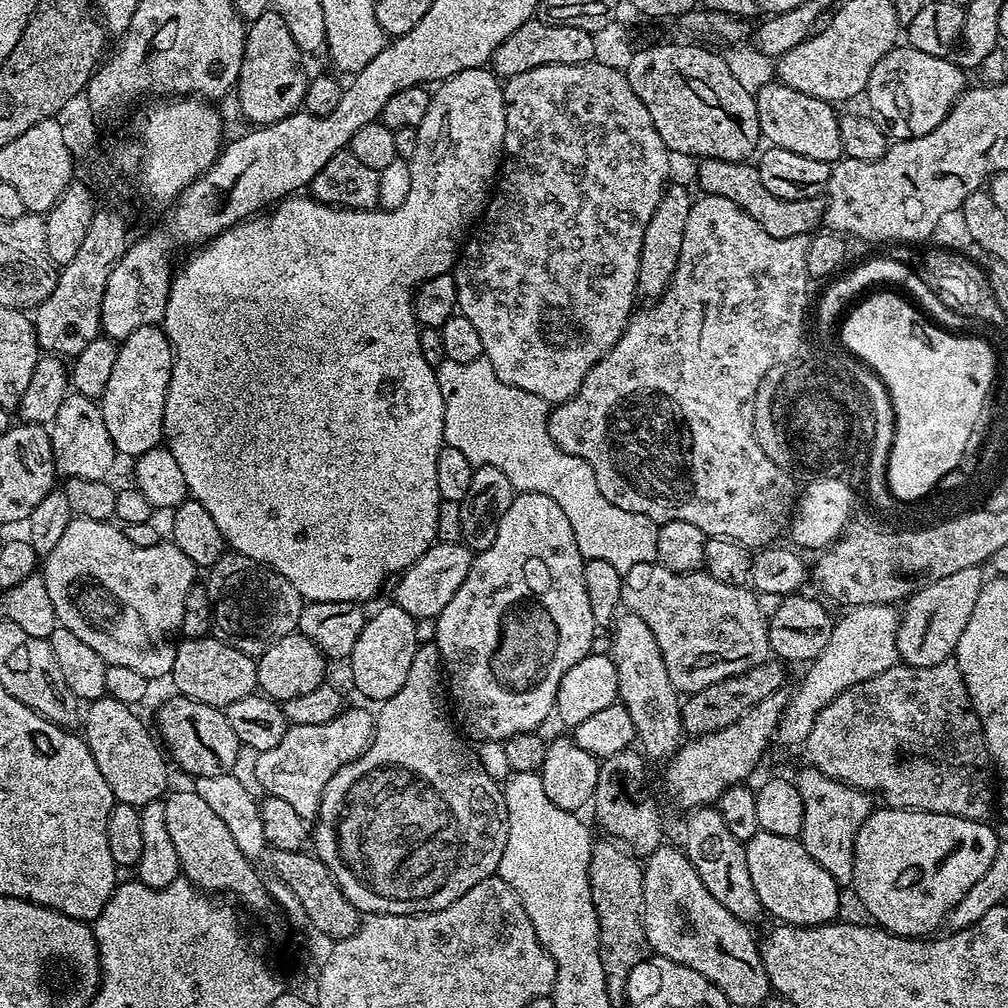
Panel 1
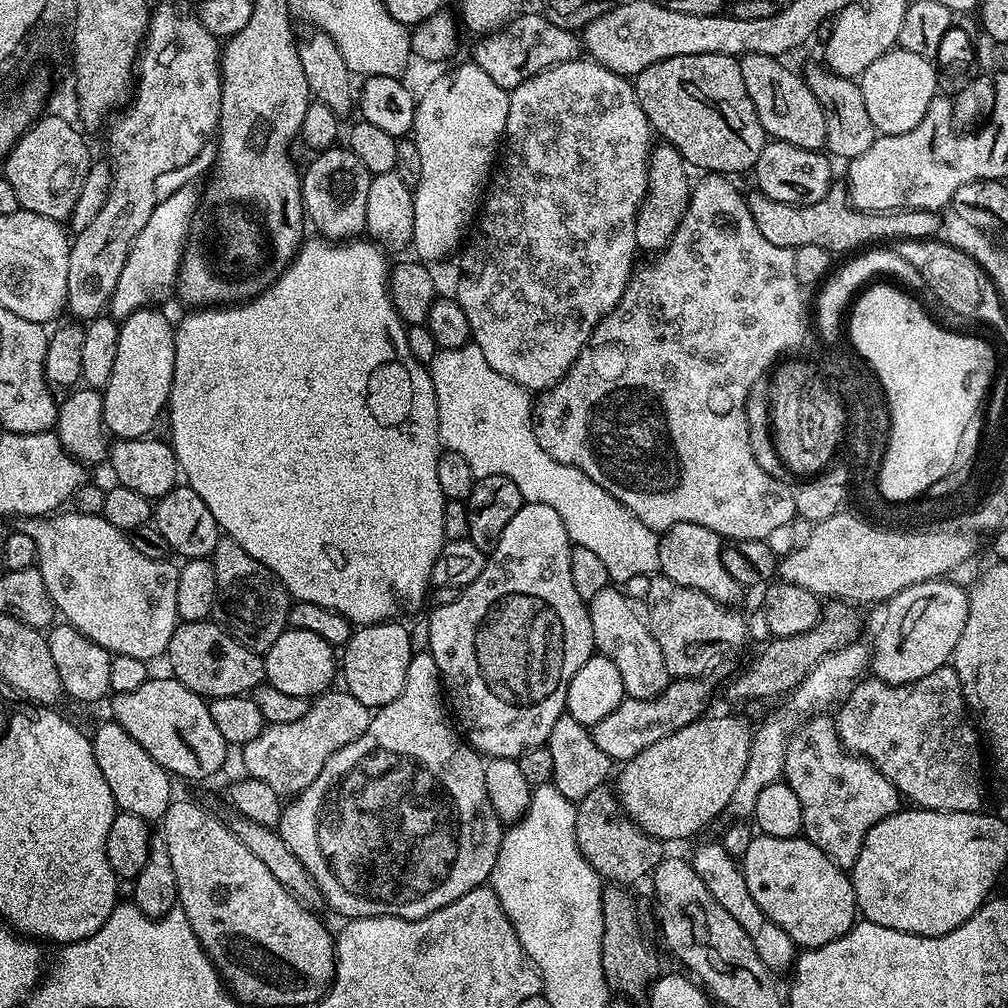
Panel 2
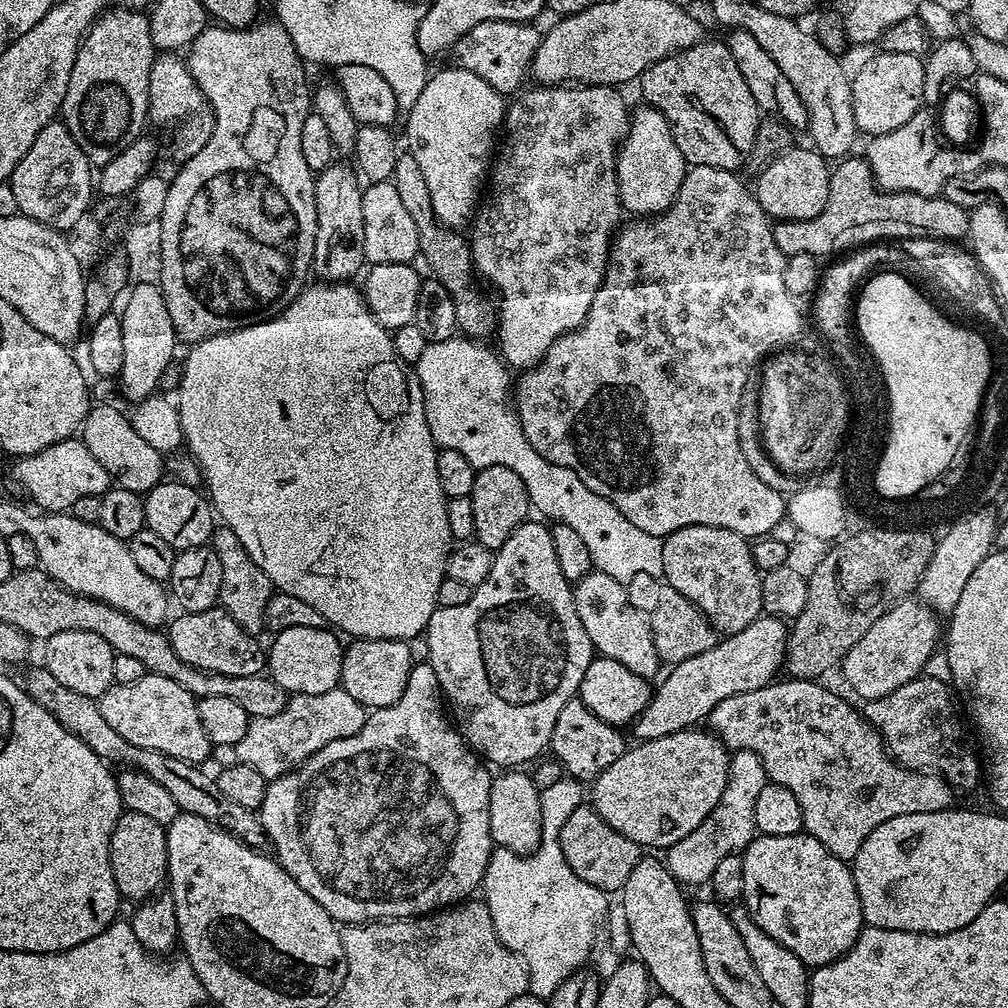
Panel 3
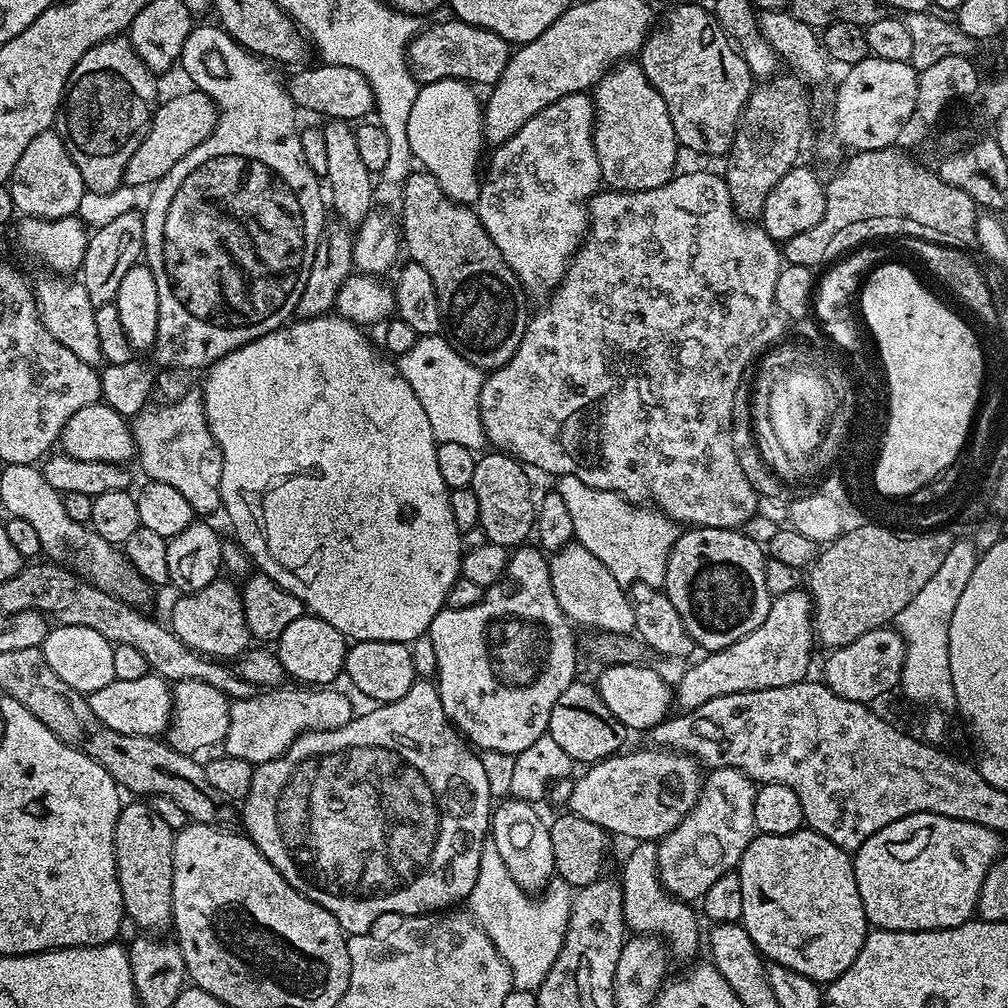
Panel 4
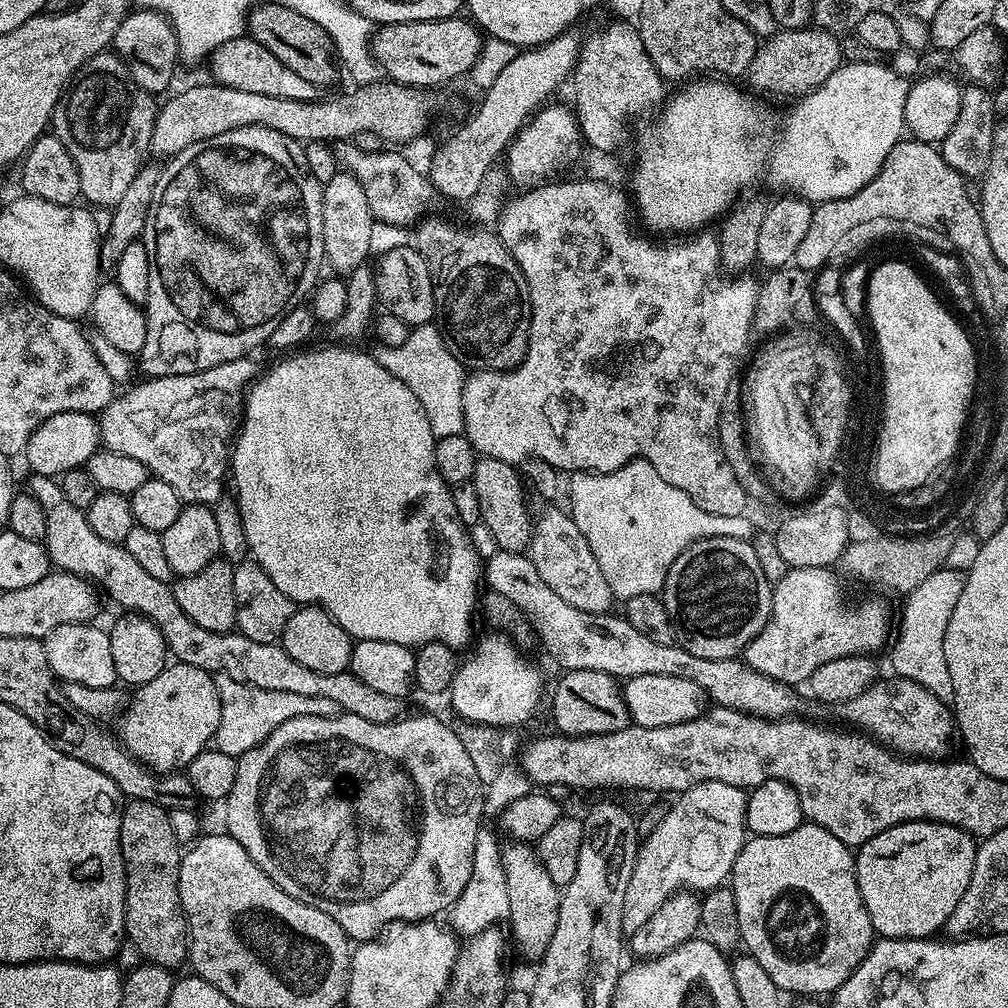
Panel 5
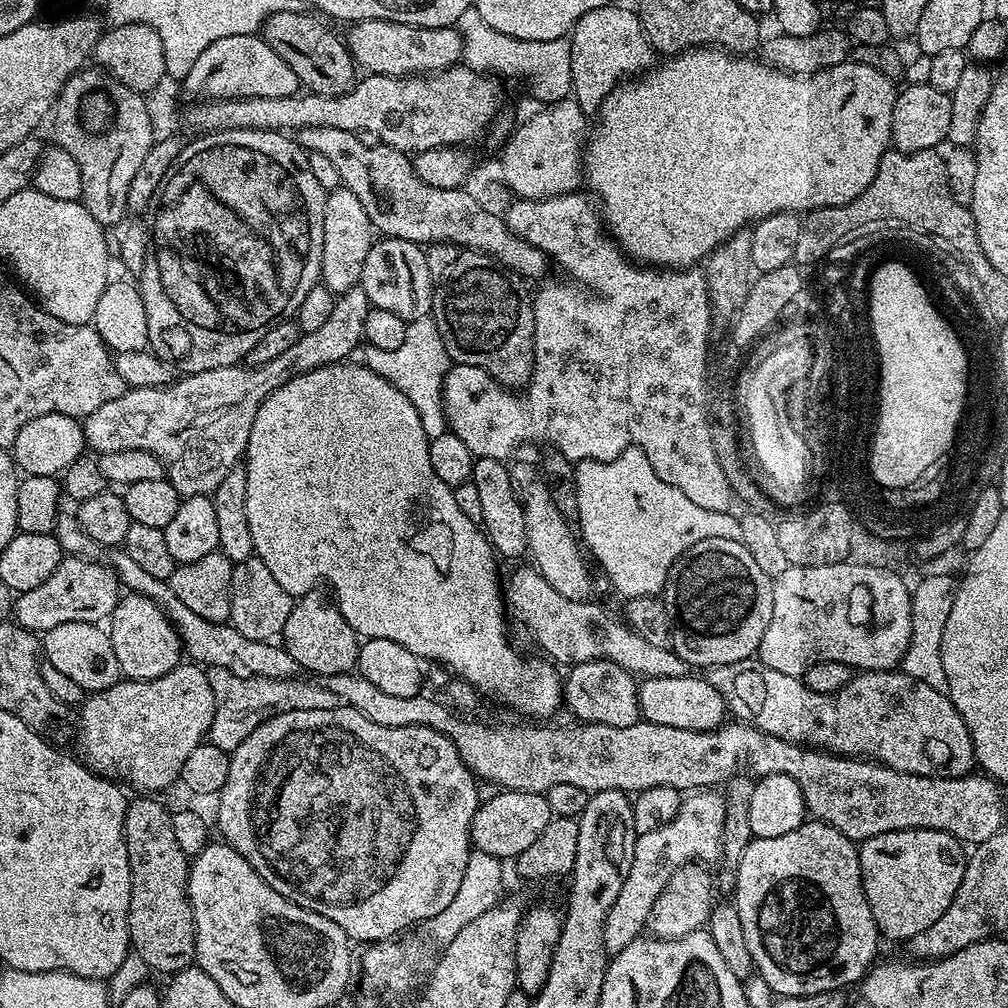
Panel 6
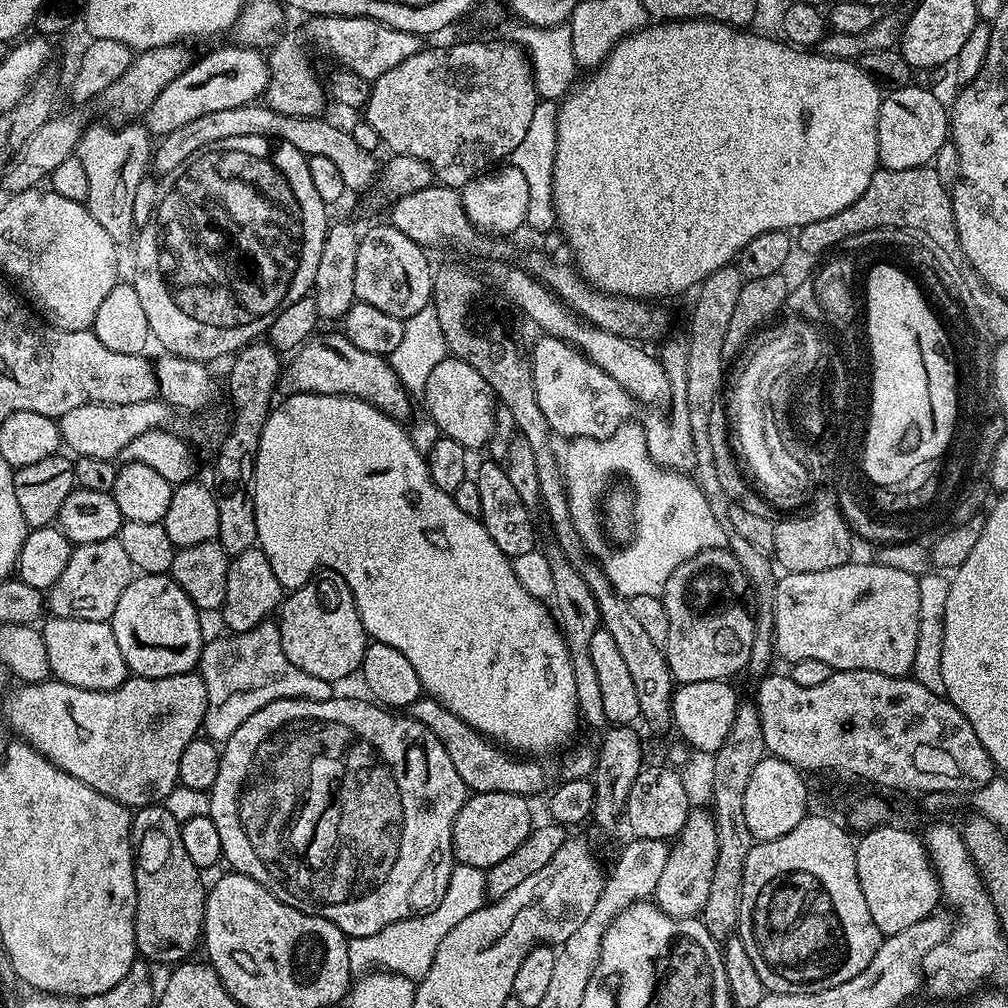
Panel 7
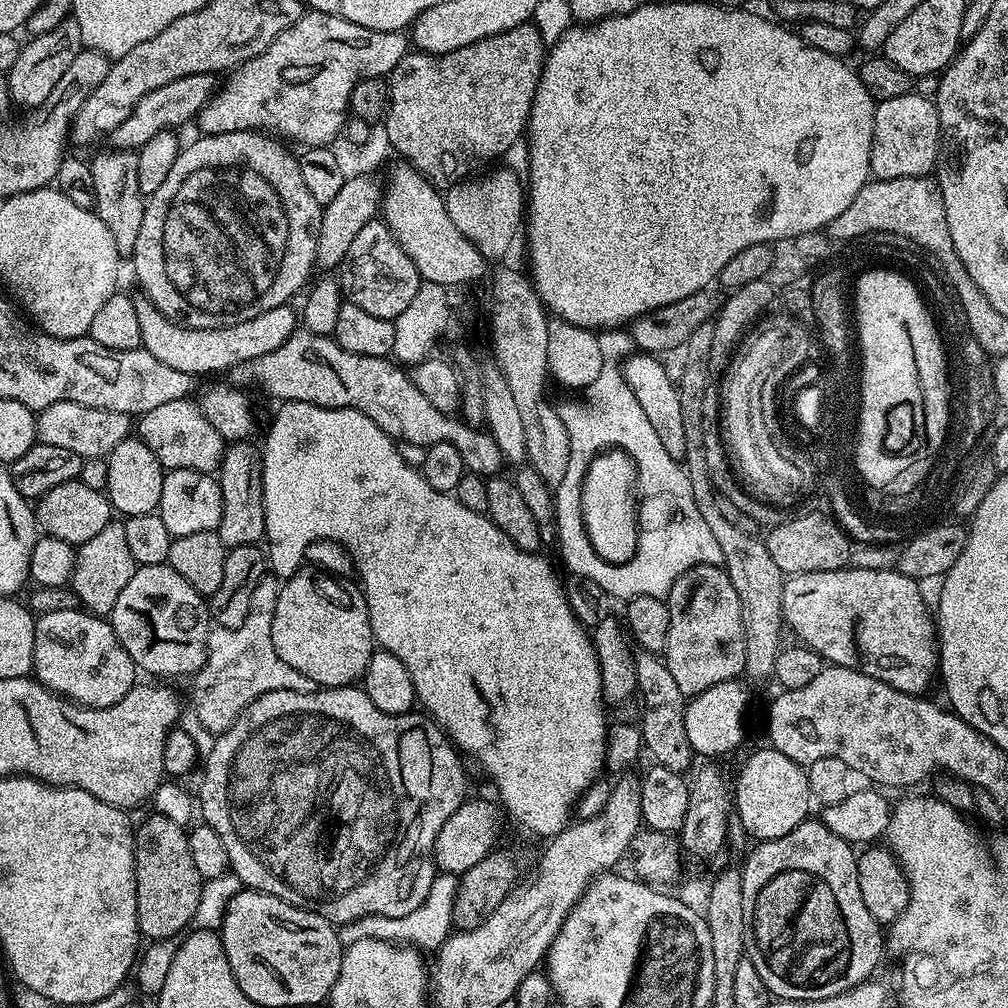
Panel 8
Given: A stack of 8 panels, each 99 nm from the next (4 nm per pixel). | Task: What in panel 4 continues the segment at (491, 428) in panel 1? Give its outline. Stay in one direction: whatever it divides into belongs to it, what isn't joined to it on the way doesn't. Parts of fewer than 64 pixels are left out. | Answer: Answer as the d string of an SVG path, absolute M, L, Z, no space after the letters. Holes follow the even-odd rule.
M440 334L417 336L414 347L399 356L398 367L402 378L406 378L414 394L418 394L418 402L422 402L422 410L426 410L426 419L430 421L430 430L434 430L437 444L458 442L473 450L485 447L480 417L480 395L485 373L481 369L466 362L466 358L462 358L452 343ZM573 476L558 480L558 491L570 512L575 543L586 546L619 584L660 588L666 578L666 566L678 535L677 521L655 506L632 504L617 492L586 486Z

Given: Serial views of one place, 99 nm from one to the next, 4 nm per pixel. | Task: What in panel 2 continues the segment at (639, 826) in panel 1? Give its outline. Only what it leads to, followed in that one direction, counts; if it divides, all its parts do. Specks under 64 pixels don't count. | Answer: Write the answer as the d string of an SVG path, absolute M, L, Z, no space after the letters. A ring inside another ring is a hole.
M607 783L599 784L576 804L576 841L578 850L590 866L608 882L631 886L635 880L651 877L666 858L665 845L646 834L629 818L620 798Z

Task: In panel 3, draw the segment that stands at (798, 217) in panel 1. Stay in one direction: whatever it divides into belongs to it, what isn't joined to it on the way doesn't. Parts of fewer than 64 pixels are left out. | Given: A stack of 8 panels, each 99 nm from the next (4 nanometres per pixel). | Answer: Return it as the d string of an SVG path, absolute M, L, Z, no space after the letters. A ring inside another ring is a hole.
M856 154L841 159L831 169L831 174L830 198L826 210L822 210L818 218L782 220L772 224L774 246L785 258L794 254L836 258L861 246L887 241L887 236L927 236L956 242L968 235L969 209L945 200L940 194L923 196L913 192L886 192L872 177L867 159L860 157L859 160Z

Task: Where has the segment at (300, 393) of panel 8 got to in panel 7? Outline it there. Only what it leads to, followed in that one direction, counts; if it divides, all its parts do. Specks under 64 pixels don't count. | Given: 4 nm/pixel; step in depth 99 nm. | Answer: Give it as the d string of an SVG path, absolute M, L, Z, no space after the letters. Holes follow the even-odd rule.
M316 334L305 340L295 349L291 357L293 360L289 364L287 361L282 372L282 384L283 387L288 387L289 393L353 396L370 402L387 416L401 422L407 421L413 415L412 404L408 401L411 400L410 393L404 389L398 376L394 374L391 363L385 357L366 354L366 350L358 350L358 346L354 346L354 342L350 342L342 334L320 335Z

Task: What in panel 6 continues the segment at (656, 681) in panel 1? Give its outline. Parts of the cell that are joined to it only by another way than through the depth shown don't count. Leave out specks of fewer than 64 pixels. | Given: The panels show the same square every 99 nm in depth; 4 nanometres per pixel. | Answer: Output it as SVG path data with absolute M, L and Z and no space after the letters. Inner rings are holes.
M539 479L519 481L518 484L518 495L526 514L527 555L532 556L531 563L542 574L542 578L546 578L546 582L558 590L558 594L571 600L588 600L594 592L594 576L592 572L588 573L589 561L585 549L573 525L555 506L547 479Z

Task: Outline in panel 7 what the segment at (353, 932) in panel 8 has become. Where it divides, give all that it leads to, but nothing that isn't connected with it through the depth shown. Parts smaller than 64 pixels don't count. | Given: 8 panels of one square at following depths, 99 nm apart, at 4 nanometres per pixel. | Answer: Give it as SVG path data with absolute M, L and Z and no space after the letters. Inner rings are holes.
M453 863L450 882L446 886L446 894L427 912L419 916L411 916L405 920L394 922L378 934L369 936L353 936L348 941L348 957L353 977L359 978L373 970L393 972L413 982L419 982L430 970L430 962L434 962L434 954L438 954L438 946L442 946L442 938L462 922L462 918L470 918L474 910L483 908L486 903L486 872L478 866L466 866Z

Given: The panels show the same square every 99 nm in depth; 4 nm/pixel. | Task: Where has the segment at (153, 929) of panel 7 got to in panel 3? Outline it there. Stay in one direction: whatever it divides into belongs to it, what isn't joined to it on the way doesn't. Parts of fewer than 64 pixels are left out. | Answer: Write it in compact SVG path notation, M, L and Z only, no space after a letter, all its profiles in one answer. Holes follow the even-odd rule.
M121 811L108 843L108 853L114 882L125 901L143 902L165 887L168 879L168 834L165 825L143 814Z

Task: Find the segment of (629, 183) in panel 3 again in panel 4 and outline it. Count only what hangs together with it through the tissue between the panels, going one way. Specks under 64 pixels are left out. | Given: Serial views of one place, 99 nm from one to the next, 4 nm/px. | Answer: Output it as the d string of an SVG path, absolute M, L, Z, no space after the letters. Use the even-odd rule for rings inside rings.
M621 62L612 71L597 82L594 89L594 103L596 105L596 127L592 130L592 137L598 154L600 179L609 189L617 192L645 192L662 186L671 180L676 168L676 131L674 122L670 122L670 110L666 110L666 102L658 90L646 78L639 63Z

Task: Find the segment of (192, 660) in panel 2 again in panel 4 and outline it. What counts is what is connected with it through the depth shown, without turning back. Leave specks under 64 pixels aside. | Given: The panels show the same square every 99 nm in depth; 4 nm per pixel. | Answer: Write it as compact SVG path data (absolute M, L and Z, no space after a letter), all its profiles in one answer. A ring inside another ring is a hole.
M217 578L202 590L177 595L177 600L172 604L172 620L170 619L172 633L182 642L186 642L188 648L224 662L243 656L253 643L250 630L246 626L241 589L237 585L235 588L231 583L231 579Z

